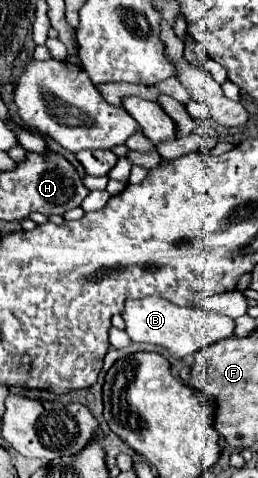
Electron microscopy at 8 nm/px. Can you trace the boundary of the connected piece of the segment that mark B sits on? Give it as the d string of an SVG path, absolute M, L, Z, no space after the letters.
M158 295L126 301L126 309L124 309L122 317L126 321L126 333L130 335L132 341L160 345L178 359L182 359L186 355L194 355L196 351L204 349L206 345L212 345L234 333L232 317L226 317L226 315L220 315L216 311L208 311L202 307L178 307Z

